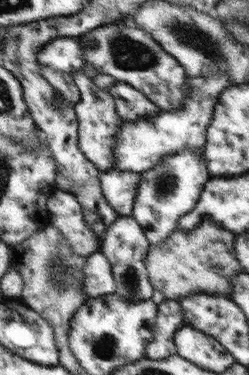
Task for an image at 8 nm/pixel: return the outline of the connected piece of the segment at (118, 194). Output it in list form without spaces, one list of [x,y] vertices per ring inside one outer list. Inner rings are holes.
[[[112,168],[101,174],[102,191],[107,203],[118,216],[131,216],[142,183],[140,172],[128,172]]]

